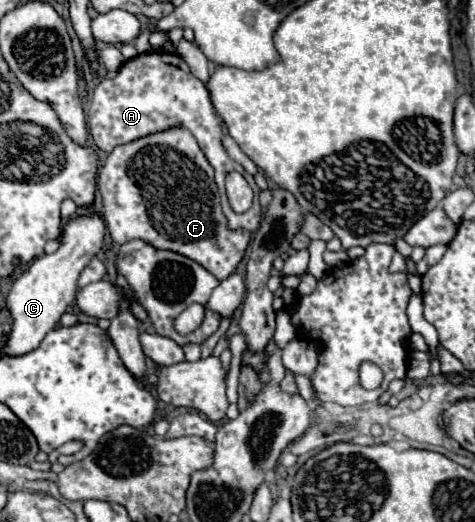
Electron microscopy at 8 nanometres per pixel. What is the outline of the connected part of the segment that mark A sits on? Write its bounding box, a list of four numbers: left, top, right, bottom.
[87,51,261,231]

